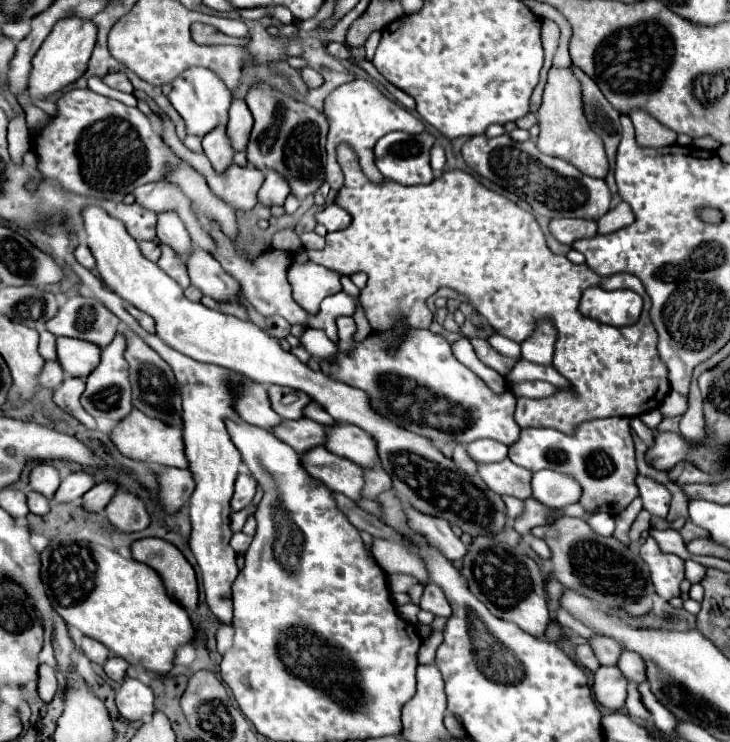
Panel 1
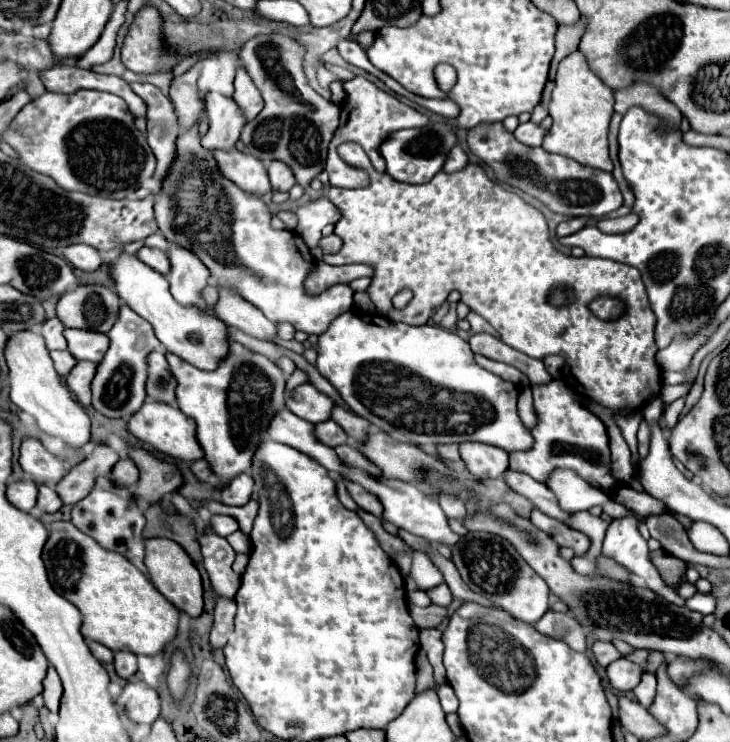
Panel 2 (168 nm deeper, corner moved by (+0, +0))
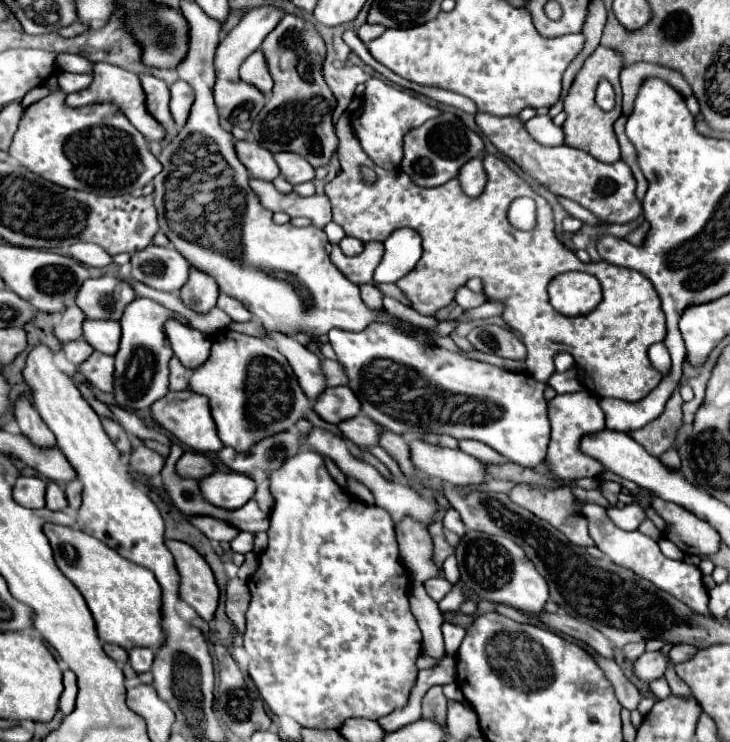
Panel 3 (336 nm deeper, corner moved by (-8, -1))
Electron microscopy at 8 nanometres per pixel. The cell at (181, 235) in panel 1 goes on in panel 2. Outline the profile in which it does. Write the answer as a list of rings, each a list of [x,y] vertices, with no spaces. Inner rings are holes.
[[[170,245],[168,259],[172,269],[166,277],[174,299],[182,305],[196,305],[204,309],[206,303],[202,301],[200,291],[206,287],[210,277],[208,269],[204,269],[204,263],[194,253],[188,253],[182,245]]]

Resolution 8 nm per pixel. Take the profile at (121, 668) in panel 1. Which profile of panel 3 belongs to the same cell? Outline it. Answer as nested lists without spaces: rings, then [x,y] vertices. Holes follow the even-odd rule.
[[[132,648],[130,650],[130,664],[132,668],[140,674],[140,672],[148,672],[150,666],[154,662],[154,652],[152,648]]]

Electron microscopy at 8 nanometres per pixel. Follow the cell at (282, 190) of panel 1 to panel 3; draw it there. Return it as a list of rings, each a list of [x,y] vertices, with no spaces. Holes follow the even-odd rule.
[[[278,152],[274,154],[274,158],[276,158],[276,164],[280,166],[280,174],[290,184],[302,184],[302,182],[314,180],[314,168],[306,158],[300,158],[300,154]]]

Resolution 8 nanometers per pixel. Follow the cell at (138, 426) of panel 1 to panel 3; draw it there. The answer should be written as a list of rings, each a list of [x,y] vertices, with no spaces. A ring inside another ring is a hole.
[[[190,388],[184,392],[168,392],[164,398],[160,398],[154,406],[152,406],[152,416],[154,420],[164,426],[176,440],[180,440],[180,444],[188,446],[190,450],[196,452],[218,452],[224,448],[224,444],[218,444],[218,434],[216,434],[216,424],[208,406],[208,398],[192,392]]]

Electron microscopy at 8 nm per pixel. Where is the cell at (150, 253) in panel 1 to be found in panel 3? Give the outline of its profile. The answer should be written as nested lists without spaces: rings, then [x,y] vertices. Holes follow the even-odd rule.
[[[148,244],[144,250],[132,254],[132,278],[162,290],[180,290],[190,274],[190,262],[172,246]]]

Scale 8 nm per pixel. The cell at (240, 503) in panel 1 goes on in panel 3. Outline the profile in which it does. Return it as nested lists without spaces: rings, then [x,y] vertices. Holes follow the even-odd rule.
[[[214,472],[200,480],[200,490],[208,502],[220,508],[240,508],[256,492],[256,482],[238,472]]]

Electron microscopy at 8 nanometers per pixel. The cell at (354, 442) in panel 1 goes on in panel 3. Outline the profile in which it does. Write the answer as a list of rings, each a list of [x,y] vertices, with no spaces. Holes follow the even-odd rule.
[[[412,440],[412,462],[430,478],[452,482],[454,486],[478,486],[486,482],[486,464],[462,450],[432,446],[422,440]]]

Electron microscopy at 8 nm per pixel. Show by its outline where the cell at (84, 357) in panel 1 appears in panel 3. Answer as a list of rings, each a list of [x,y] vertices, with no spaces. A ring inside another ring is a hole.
[[[84,322],[84,338],[94,350],[102,354],[116,354],[120,344],[120,324],[118,322]]]

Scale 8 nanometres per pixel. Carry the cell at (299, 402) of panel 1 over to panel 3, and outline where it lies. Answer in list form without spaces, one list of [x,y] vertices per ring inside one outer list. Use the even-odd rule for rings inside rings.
[[[348,386],[326,388],[314,402],[314,410],[320,418],[332,424],[340,424],[346,418],[354,418],[360,412],[360,402]]]

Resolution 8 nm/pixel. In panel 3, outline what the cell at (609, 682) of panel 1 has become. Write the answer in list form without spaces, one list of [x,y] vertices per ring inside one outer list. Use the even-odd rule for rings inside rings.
[[[646,652],[634,662],[634,674],[644,682],[652,682],[652,680],[664,676],[666,666],[668,666],[668,656],[666,654]]]

